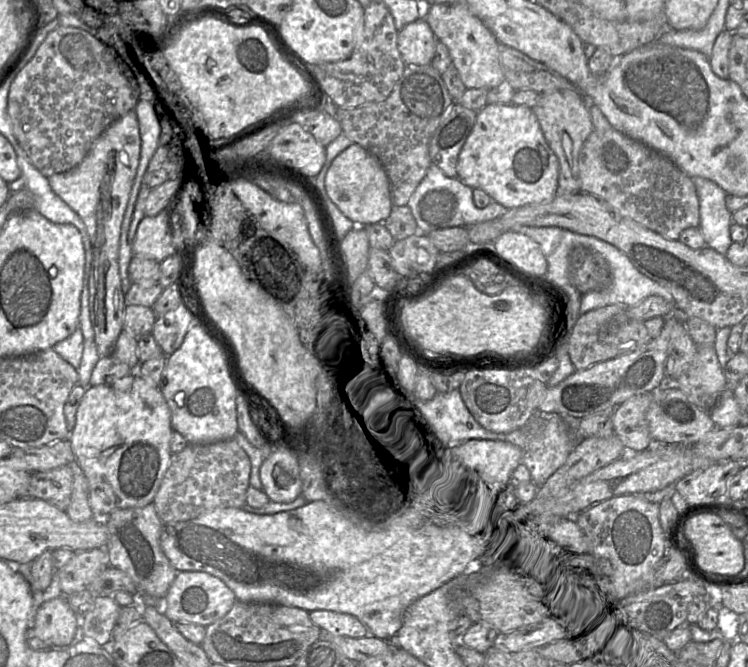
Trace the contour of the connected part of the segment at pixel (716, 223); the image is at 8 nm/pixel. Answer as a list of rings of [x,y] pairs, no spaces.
[[[693,177],[692,182],[699,199],[698,228],[702,232],[706,246],[725,256],[732,244],[732,214],[725,205],[727,193],[715,182],[702,177]]]

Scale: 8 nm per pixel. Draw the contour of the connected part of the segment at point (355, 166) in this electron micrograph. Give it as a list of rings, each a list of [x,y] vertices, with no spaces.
[[[352,143],[332,162],[325,179],[328,196],[356,226],[383,223],[393,204],[390,182],[380,161],[362,146]]]

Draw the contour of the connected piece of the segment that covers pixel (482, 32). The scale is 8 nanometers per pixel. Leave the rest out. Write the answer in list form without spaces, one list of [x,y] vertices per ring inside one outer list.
[[[430,4],[425,20],[436,39],[447,47],[452,64],[467,89],[492,89],[505,80],[499,61],[499,41],[465,4]]]

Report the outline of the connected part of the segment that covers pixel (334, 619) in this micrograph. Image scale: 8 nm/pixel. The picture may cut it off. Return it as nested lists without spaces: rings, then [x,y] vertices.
[[[312,610],[308,613],[311,621],[324,633],[351,638],[366,636],[366,626],[354,615],[330,610]]]

